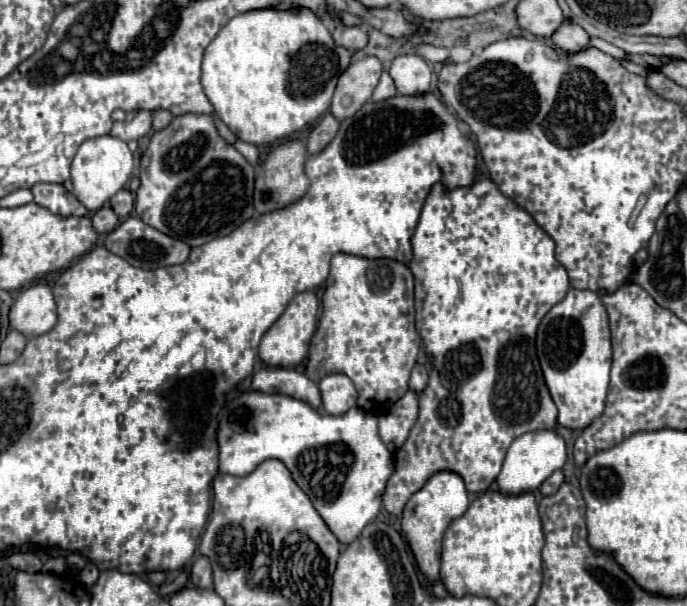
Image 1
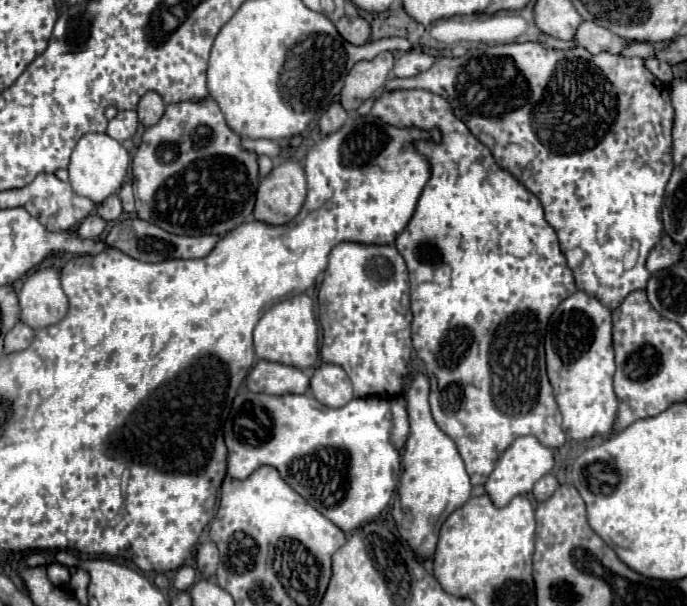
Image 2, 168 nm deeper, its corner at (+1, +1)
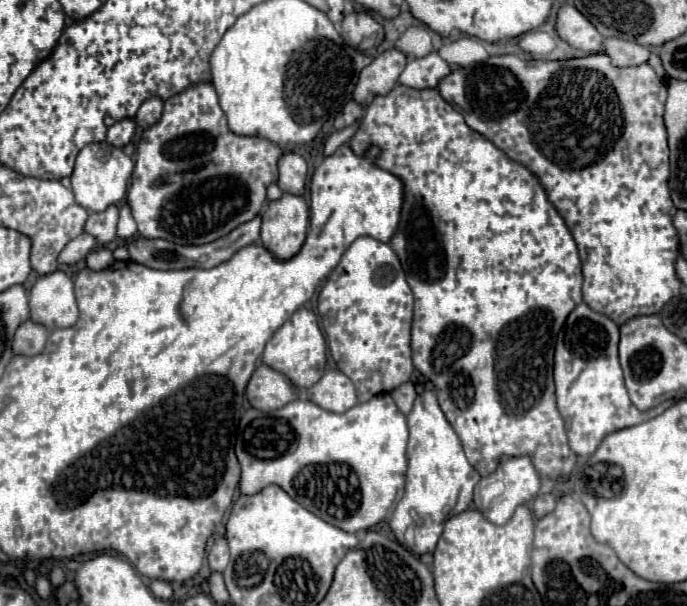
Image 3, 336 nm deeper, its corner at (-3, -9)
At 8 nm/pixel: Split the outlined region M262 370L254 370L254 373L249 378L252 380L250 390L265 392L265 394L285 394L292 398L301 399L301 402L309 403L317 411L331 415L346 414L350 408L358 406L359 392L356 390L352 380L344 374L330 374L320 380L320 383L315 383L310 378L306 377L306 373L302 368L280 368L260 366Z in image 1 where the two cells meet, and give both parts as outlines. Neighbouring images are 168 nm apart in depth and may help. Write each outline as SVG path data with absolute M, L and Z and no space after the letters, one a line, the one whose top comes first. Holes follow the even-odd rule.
M260 366L262 370L254 370L249 378L252 380L250 390L265 392L265 394L285 394L292 398L309 403L317 411L321 411L322 396L317 383L306 377L302 368L280 368Z
M330 374L322 378L317 385L322 396L323 413L341 415L358 406L359 392L348 376Z

